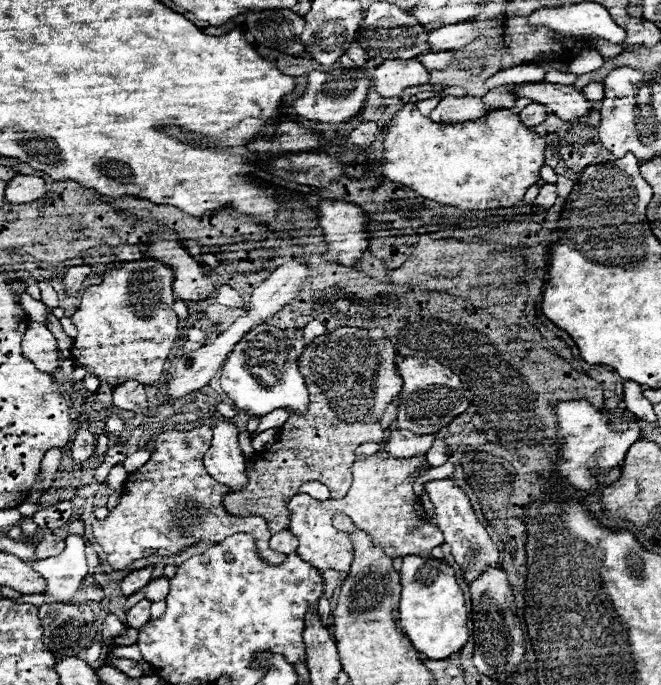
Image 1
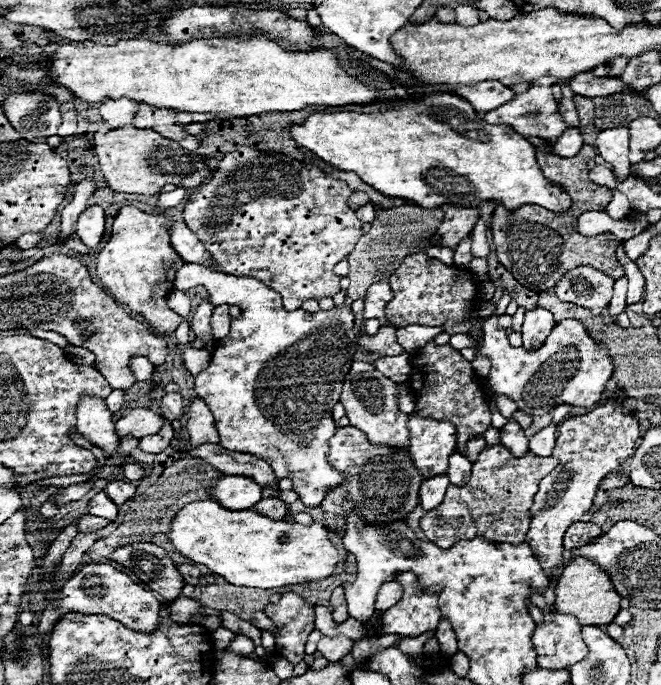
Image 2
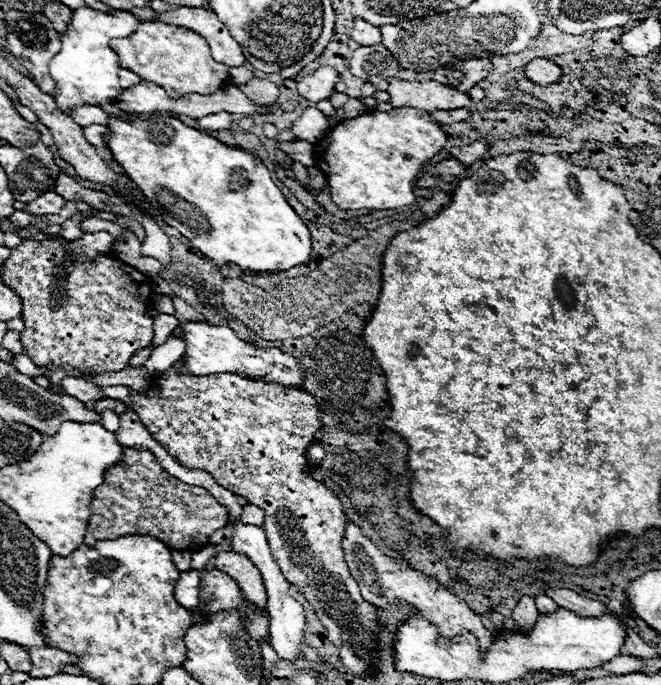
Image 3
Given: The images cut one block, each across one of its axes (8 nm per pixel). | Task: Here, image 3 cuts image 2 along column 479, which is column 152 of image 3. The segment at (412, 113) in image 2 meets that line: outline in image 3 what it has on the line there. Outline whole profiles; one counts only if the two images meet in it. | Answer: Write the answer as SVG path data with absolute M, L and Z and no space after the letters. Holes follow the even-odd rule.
M138 114L134 120L132 118L110 118L108 122L108 134L104 134L106 138L106 146L110 148L114 160L120 164L120 168L124 170L124 174L136 184L136 188L140 192L144 192L144 196L148 198L148 202L164 216L164 222L172 228L176 228L182 236L186 236L190 240L190 246L200 250L202 254L206 254L208 258L212 258L216 264L228 264L228 262L234 262L238 264L244 272L280 272L280 270L290 270L294 268L296 264L304 264L310 260L310 252L312 252L312 236L308 232L308 228L304 226L304 222L300 220L300 216L292 210L292 206L286 202L284 194L280 192L280 188L272 182L270 178L270 172L268 168L262 164L262 160L258 156L254 156L252 152L244 150L244 148L234 148L234 146L226 146L224 142L208 136L208 134L202 134L200 130L196 128L190 128L186 126L182 120L178 118L172 118L172 116L160 116L160 114Z

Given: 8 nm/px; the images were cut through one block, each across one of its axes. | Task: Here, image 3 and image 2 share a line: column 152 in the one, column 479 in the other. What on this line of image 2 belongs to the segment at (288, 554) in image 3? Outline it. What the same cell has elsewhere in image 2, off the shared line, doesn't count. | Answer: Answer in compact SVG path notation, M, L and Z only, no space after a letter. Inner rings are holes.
M430 340L424 348L412 354L414 362L412 372L408 378L410 388L416 394L416 408L412 414L420 414L426 418L440 418L446 422L454 422L458 444L456 450L460 454L466 454L466 442L470 438L482 436L492 426L492 412L488 406L488 394L484 392L484 386L480 386L480 378L470 366L466 358L460 356L458 350L454 350L450 344L438 346L434 340Z

